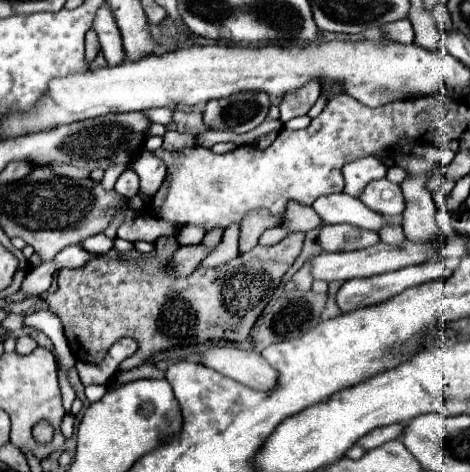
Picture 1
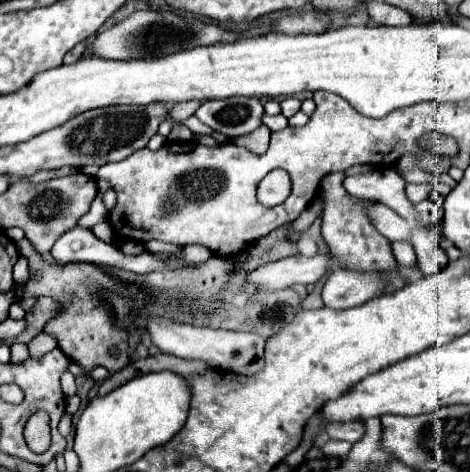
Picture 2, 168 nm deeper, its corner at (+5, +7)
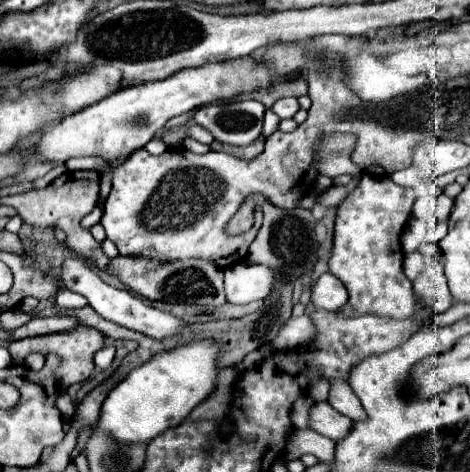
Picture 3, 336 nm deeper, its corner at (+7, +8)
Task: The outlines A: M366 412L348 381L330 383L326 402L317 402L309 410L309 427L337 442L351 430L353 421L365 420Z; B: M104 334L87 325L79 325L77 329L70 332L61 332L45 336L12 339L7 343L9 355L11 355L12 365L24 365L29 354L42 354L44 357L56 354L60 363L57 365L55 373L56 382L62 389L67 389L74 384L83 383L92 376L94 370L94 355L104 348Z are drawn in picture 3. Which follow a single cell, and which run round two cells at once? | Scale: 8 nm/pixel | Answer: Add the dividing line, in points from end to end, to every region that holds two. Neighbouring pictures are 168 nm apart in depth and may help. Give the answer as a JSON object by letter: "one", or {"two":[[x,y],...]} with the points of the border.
{"A":{"two":[[328,401],[336,411],[346,415],[352,421]]},"B":"one"}

